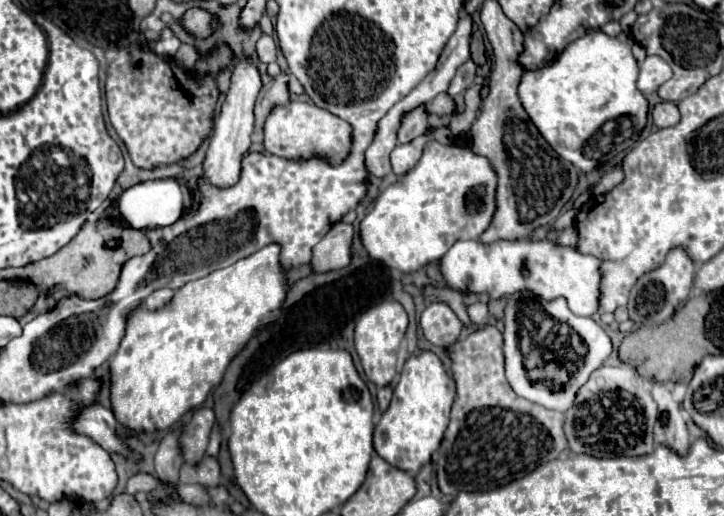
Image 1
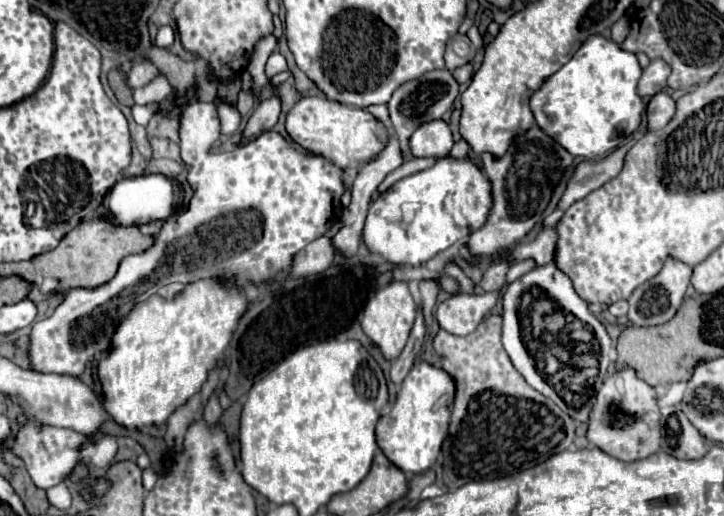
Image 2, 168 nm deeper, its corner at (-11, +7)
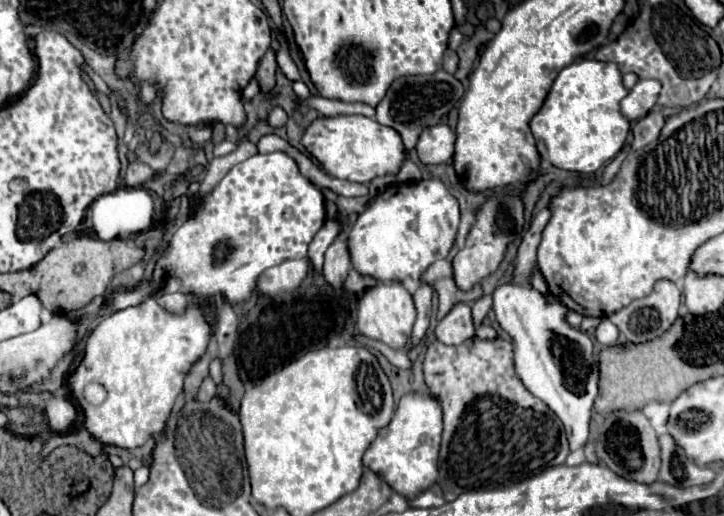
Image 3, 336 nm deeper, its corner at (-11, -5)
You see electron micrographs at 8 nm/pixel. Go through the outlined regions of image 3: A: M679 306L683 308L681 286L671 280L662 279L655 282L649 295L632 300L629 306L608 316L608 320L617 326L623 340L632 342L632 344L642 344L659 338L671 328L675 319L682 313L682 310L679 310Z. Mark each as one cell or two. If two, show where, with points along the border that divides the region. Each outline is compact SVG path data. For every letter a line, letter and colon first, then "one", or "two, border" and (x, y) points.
A: one

